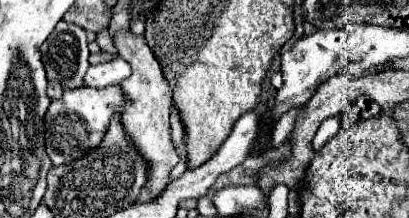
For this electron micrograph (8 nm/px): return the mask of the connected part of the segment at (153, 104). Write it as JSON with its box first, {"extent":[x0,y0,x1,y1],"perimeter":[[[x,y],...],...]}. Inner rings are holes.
{"extent":[112,30,180,194],"perimeter":[[[118,30],[114,34],[112,42],[118,50],[118,56],[132,66],[132,74],[124,82],[120,82],[124,98],[128,100],[128,104],[122,110],[124,112],[122,114],[124,130],[128,132],[128,136],[134,140],[140,154],[144,154],[144,158],[150,164],[150,176],[148,176],[150,190],[154,194],[162,194],[164,186],[170,182],[170,170],[180,160],[180,156],[176,154],[172,142],[170,142],[168,118],[170,118],[170,110],[172,110],[172,90],[170,90],[168,82],[164,80],[160,64],[156,62],[144,36],[136,36],[132,30]]]}

